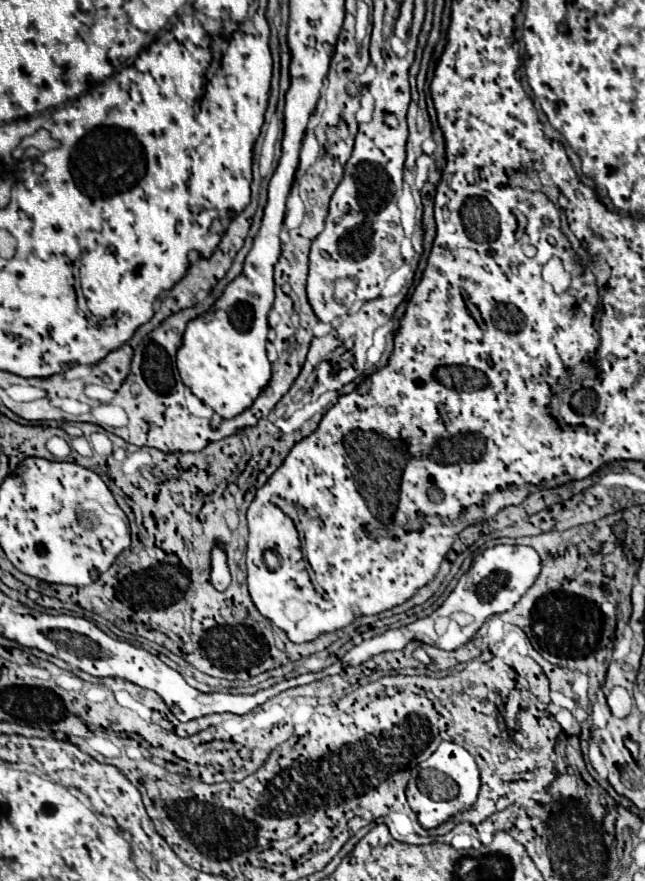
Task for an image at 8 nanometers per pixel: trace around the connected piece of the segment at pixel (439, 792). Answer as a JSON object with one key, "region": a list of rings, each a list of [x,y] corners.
{"region":[[[444,741],[436,753],[412,769],[412,777],[406,787],[406,799],[424,829],[434,829],[446,823],[450,817],[472,809],[480,791],[480,771],[474,757],[460,745]]]}

